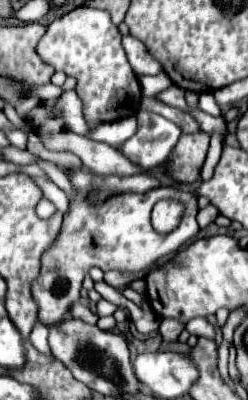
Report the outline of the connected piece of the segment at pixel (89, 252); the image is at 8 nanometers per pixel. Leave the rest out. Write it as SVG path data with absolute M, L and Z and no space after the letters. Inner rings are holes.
M73 187L73 197L69 199L69 211L63 215L59 243L53 243L43 253L39 279L31 283L33 299L39 305L39 321L45 325L53 325L67 315L69 305L79 299L81 281L91 267L99 267L101 271L111 271L111 269L139 271L145 267L153 267L159 259L181 251L199 233L197 213L199 213L197 197L193 193L175 187L151 189L147 193L111 195L101 203L93 203L87 191ZM159 199L179 199L187 207L179 229L167 235L159 235L151 227L151 209Z

